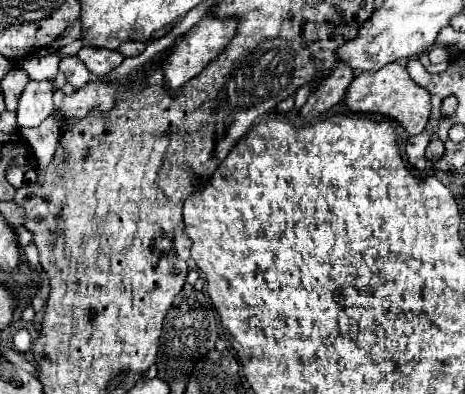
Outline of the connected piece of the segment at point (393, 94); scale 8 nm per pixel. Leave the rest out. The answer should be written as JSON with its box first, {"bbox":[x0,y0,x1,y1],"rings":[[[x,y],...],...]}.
{"bbox":[347,63,431,135],"rings":[[[391,63],[375,73],[361,73],[353,79],[347,89],[347,107],[353,113],[381,113],[391,119],[397,119],[409,135],[419,135],[429,119],[431,95],[427,89],[419,87],[407,73],[405,65]]]}

